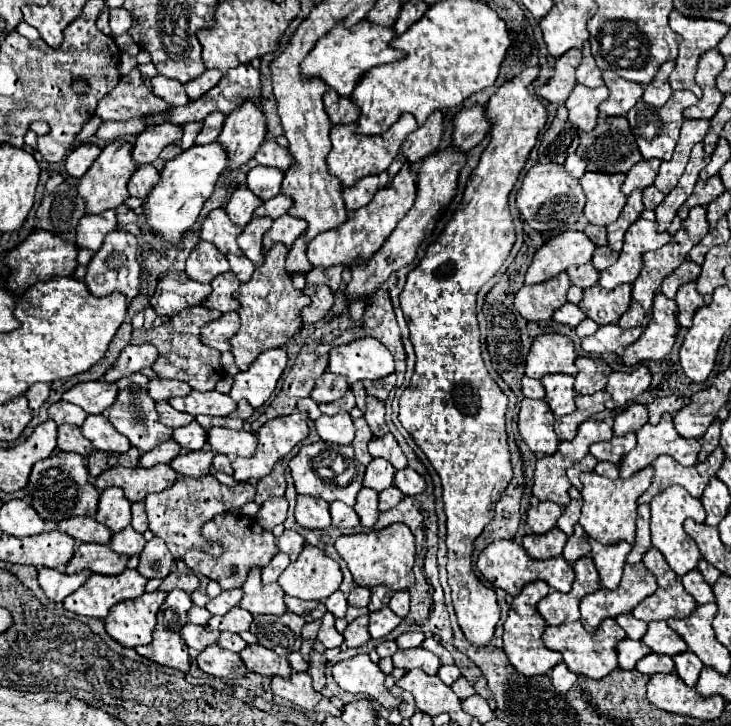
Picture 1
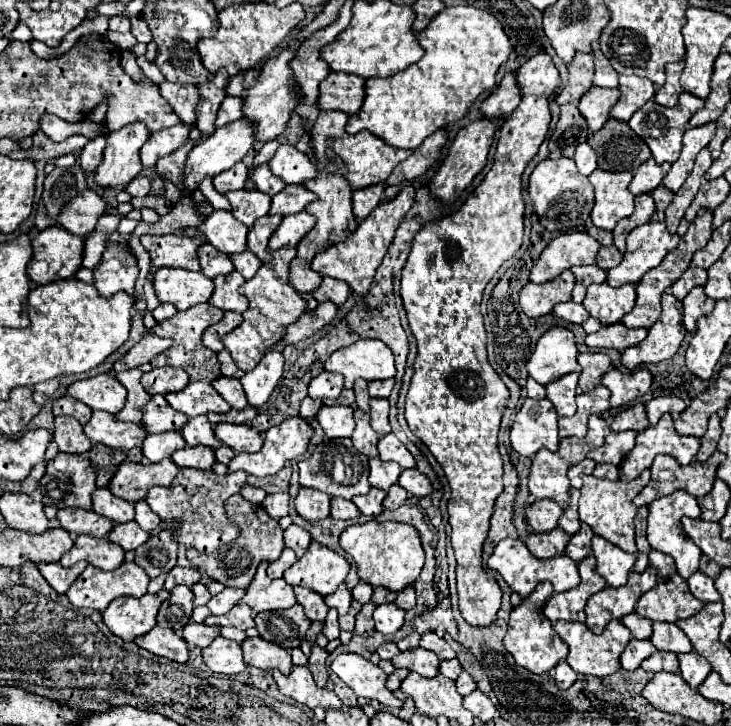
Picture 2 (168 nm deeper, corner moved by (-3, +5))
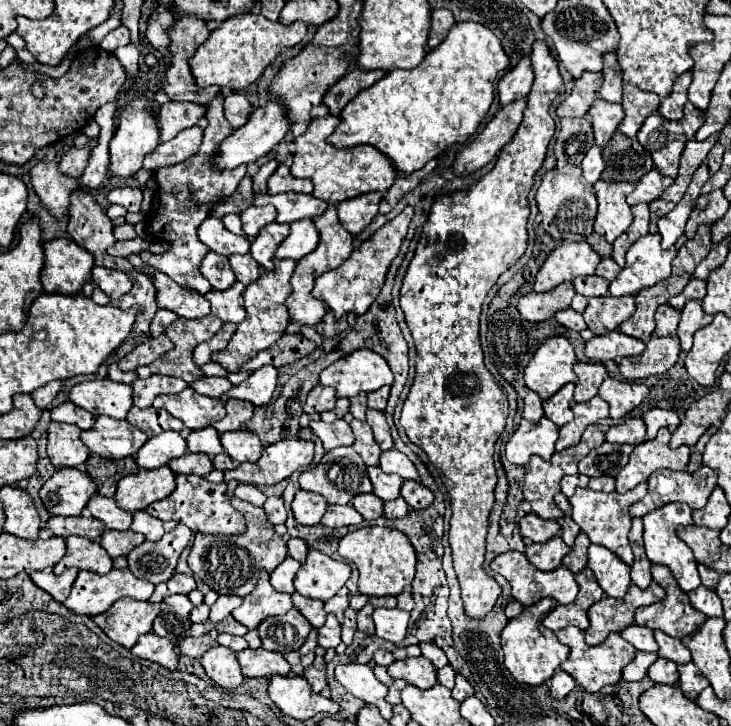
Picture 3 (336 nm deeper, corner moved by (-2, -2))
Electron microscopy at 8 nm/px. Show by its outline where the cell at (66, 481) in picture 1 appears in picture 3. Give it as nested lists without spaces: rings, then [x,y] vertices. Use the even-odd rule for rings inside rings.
[[[57,469],[39,491],[45,509],[51,515],[77,517],[87,501],[97,493],[95,481],[83,469]]]

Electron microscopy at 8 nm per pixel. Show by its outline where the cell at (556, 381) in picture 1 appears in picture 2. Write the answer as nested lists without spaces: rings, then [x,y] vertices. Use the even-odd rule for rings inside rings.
[[[566,374],[560,380],[546,384],[546,398],[552,400],[558,416],[572,416],[576,412],[576,384],[578,374]]]

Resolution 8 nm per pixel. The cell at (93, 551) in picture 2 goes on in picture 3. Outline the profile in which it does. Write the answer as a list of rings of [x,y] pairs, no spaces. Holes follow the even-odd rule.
[[[67,537],[67,553],[65,557],[55,565],[55,573],[63,573],[65,569],[77,567],[77,569],[87,569],[99,575],[105,575],[113,569],[113,559],[109,553],[97,543],[89,541],[83,537]]]

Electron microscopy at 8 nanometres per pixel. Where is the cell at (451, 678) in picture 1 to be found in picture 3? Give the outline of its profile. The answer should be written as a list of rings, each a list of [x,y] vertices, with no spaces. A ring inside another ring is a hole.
[[[445,665],[443,669],[439,669],[437,677],[439,677],[441,685],[445,685],[447,689],[453,689],[453,685],[455,685],[455,669],[451,665]]]

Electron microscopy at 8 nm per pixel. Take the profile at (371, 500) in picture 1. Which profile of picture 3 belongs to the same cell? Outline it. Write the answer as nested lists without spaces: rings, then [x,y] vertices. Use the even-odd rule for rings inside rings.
[[[373,493],[355,495],[355,497],[349,501],[349,505],[351,505],[355,511],[359,511],[365,521],[375,521],[375,519],[379,519],[379,517],[383,515],[383,501],[381,501],[377,495],[373,495]]]

